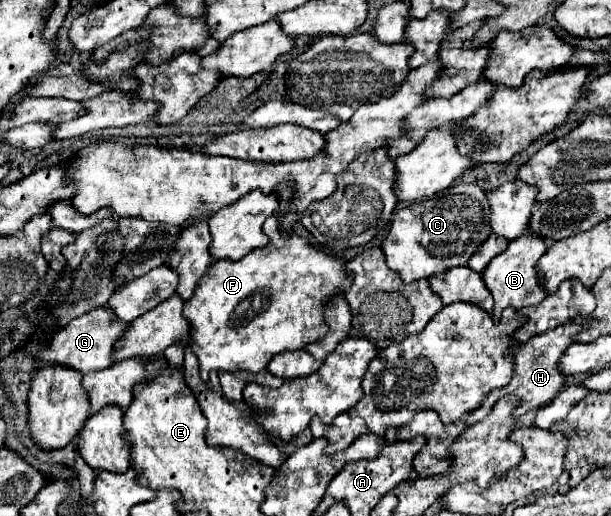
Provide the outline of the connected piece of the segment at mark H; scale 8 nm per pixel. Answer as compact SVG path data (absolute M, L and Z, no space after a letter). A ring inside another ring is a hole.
M567 322L565 326L557 326L557 330L537 334L529 342L521 344L521 350L517 350L517 366L513 372L513 380L507 386L507 394L513 394L521 400L517 408L519 412L515 416L521 416L529 410L537 410L549 404L559 394L559 390L565 384L565 374L561 370L561 356L575 342L575 336L579 334L579 330L581 330L579 324Z

